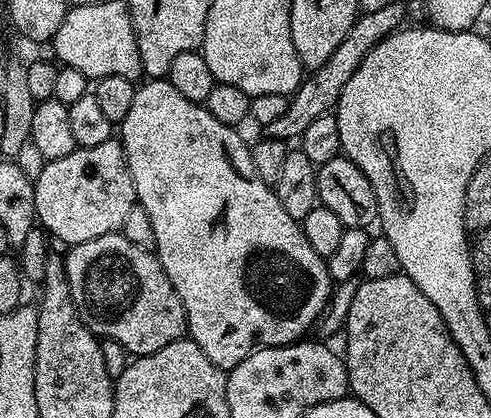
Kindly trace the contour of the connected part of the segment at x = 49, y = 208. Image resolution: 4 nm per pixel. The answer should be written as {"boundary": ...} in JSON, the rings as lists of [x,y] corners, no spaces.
{"boundary":[[[122,140],[97,143],[97,147],[77,147],[69,155],[46,162],[42,167],[33,177],[35,215],[38,224],[54,240],[56,237],[70,247],[122,230],[125,215],[137,203]]]}

